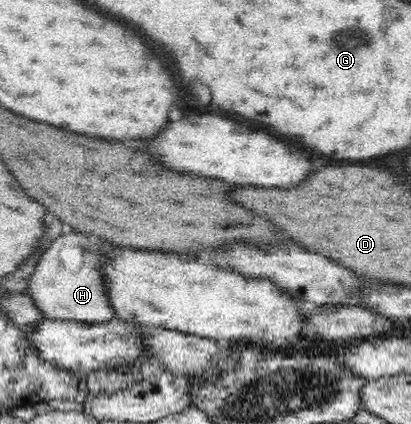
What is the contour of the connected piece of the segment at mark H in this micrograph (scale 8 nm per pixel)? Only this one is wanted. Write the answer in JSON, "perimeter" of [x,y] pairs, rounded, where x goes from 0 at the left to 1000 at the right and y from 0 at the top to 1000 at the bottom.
{"perimeter":[[[175,545],[161,557],[139,559],[105,594],[68,653],[63,698],[83,708],[85,724],[105,738],[105,750],[124,755],[180,755],[243,762],[275,752],[270,710],[251,675],[246,646],[246,585],[241,561]]]}

